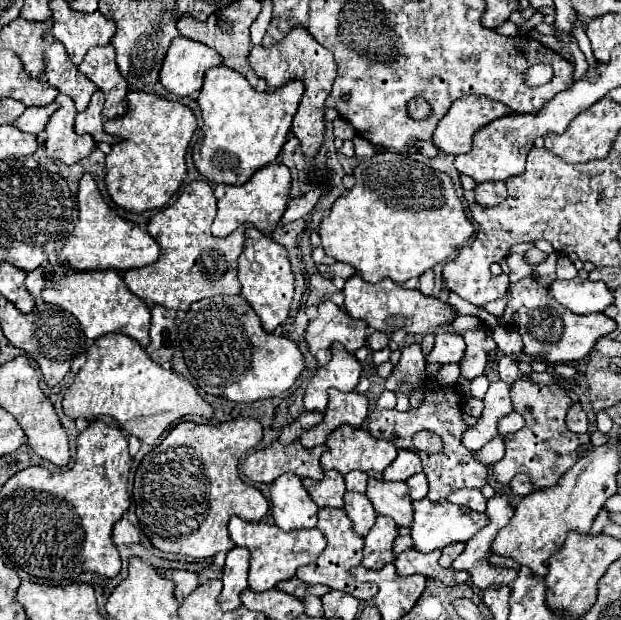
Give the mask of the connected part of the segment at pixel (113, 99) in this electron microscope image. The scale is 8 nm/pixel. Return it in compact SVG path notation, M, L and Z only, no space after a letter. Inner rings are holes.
M112 42L90 48L78 68L104 92L104 96L106 96L104 112L102 112L104 118L118 118L118 116L126 114L128 82L118 72L116 50L114 50Z

